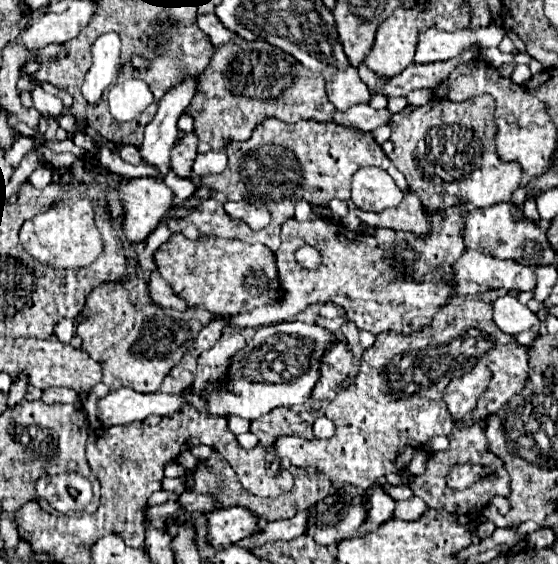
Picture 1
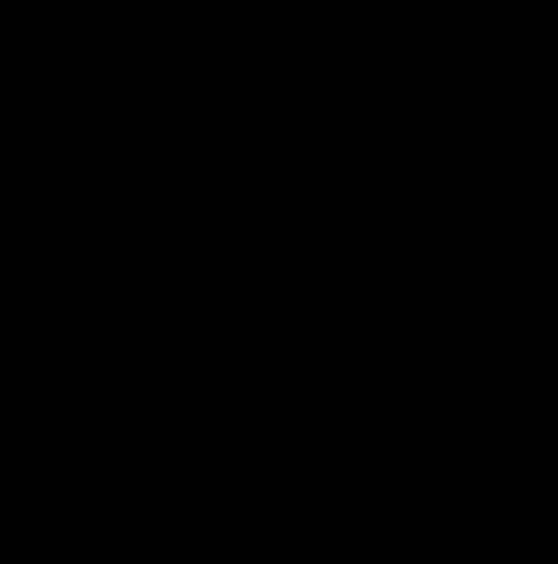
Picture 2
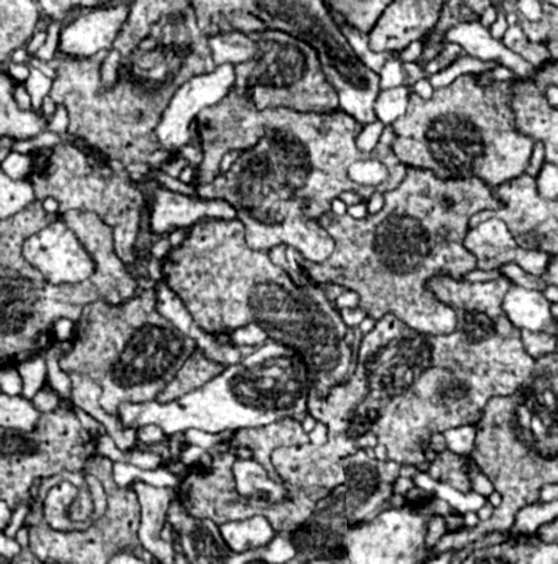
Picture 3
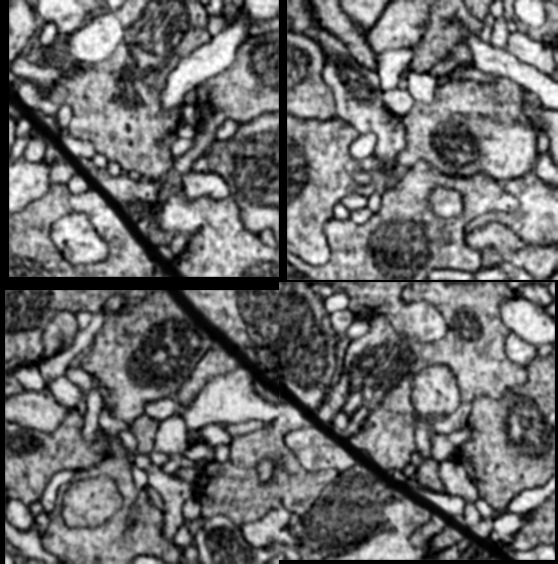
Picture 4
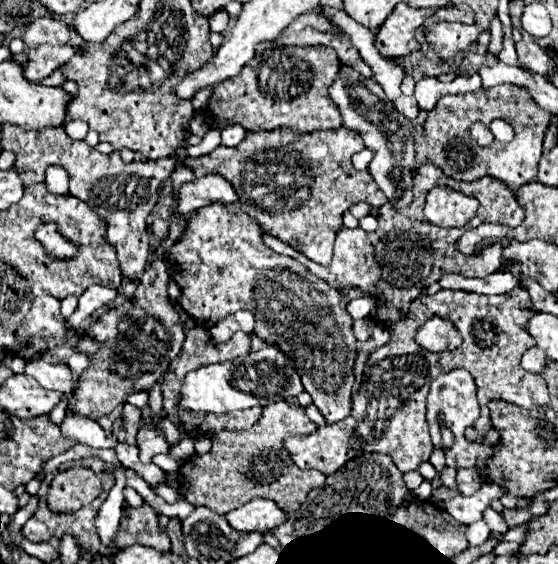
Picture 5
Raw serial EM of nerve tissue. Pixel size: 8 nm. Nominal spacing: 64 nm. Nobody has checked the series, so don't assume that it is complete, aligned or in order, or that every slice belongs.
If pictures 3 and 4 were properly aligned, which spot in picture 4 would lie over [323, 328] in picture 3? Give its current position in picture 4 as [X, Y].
[307, 334]

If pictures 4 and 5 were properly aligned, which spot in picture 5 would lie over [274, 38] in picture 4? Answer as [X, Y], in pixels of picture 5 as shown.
[275, 52]

